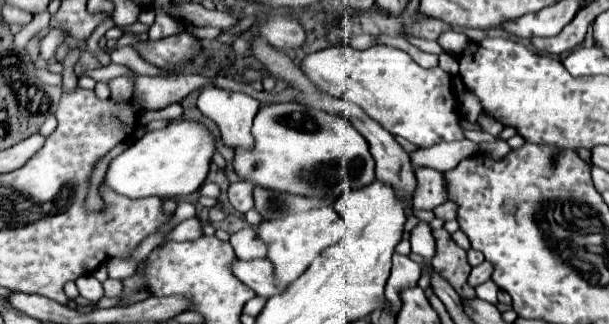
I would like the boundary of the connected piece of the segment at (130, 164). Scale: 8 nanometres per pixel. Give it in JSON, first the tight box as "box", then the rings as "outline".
{"box":[105,120,215,198],"outline":[[[173,120],[161,130],[151,130],[119,154],[107,170],[105,184],[127,198],[175,198],[195,192],[207,178],[215,154],[215,136],[197,120]]]}

